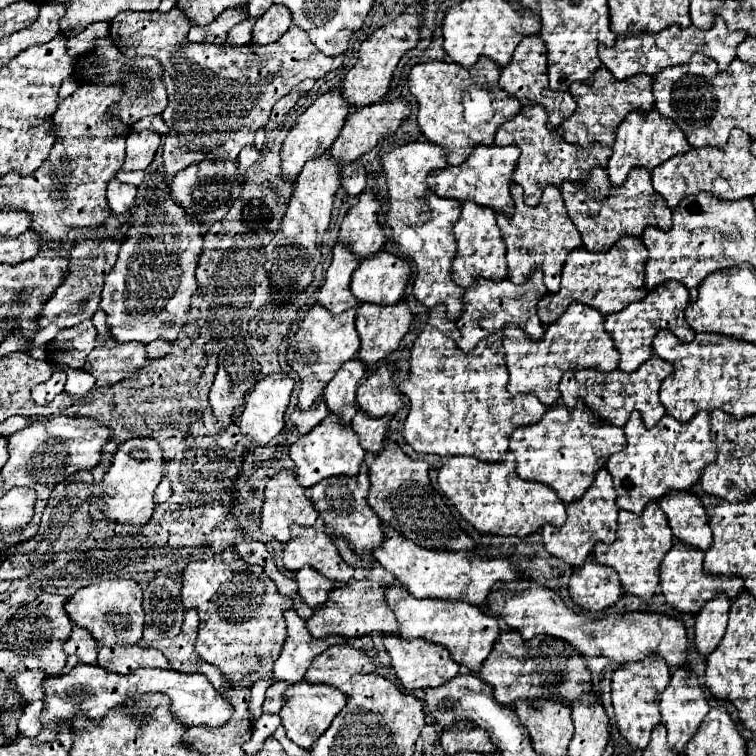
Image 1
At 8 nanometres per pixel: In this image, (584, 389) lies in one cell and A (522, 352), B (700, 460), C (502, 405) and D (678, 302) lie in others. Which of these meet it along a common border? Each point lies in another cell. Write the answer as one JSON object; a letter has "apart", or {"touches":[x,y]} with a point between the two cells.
{"A":{"touches":[578,370]},"B":{"touches":[642,419]},"C":"apart","D":{"touches":[637,369]}}

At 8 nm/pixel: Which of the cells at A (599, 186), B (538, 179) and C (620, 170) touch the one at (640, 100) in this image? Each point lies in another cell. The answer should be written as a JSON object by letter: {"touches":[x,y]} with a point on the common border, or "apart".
{"A":"apart","B":{"touches":[581,146]},"C":{"touches":[624,119]}}

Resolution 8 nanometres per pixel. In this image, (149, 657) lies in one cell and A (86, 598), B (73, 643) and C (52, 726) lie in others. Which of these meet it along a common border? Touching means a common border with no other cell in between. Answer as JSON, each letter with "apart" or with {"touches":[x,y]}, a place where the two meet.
{"A":{"touches":[120,643]},"B":{"touches":[96,655]},"C":{"touches":[129,673]}}

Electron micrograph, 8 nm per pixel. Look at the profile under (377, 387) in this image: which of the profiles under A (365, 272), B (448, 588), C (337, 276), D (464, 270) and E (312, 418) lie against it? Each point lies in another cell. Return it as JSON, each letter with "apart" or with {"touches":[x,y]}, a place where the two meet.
{"A":"apart","B":"apart","C":"apart","D":"apart","E":"apart"}

